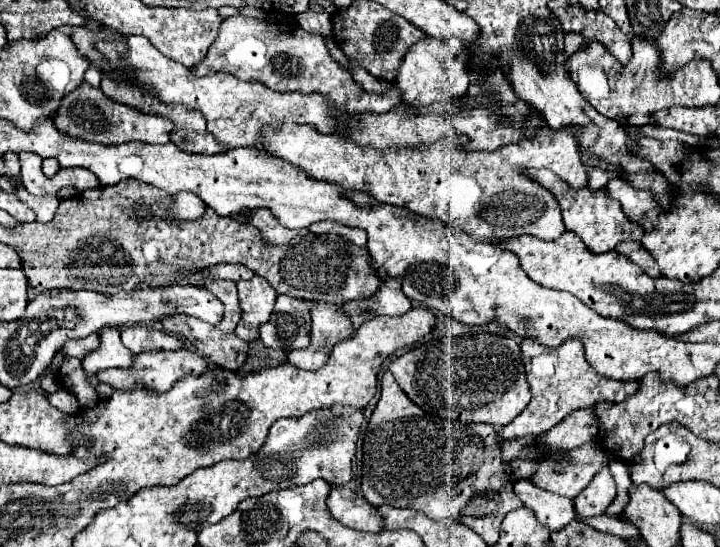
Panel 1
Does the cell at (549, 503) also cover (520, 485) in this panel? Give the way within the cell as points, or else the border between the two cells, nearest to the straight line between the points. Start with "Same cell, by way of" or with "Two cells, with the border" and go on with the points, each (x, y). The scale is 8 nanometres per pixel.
Same cell, by way of (533, 494)

